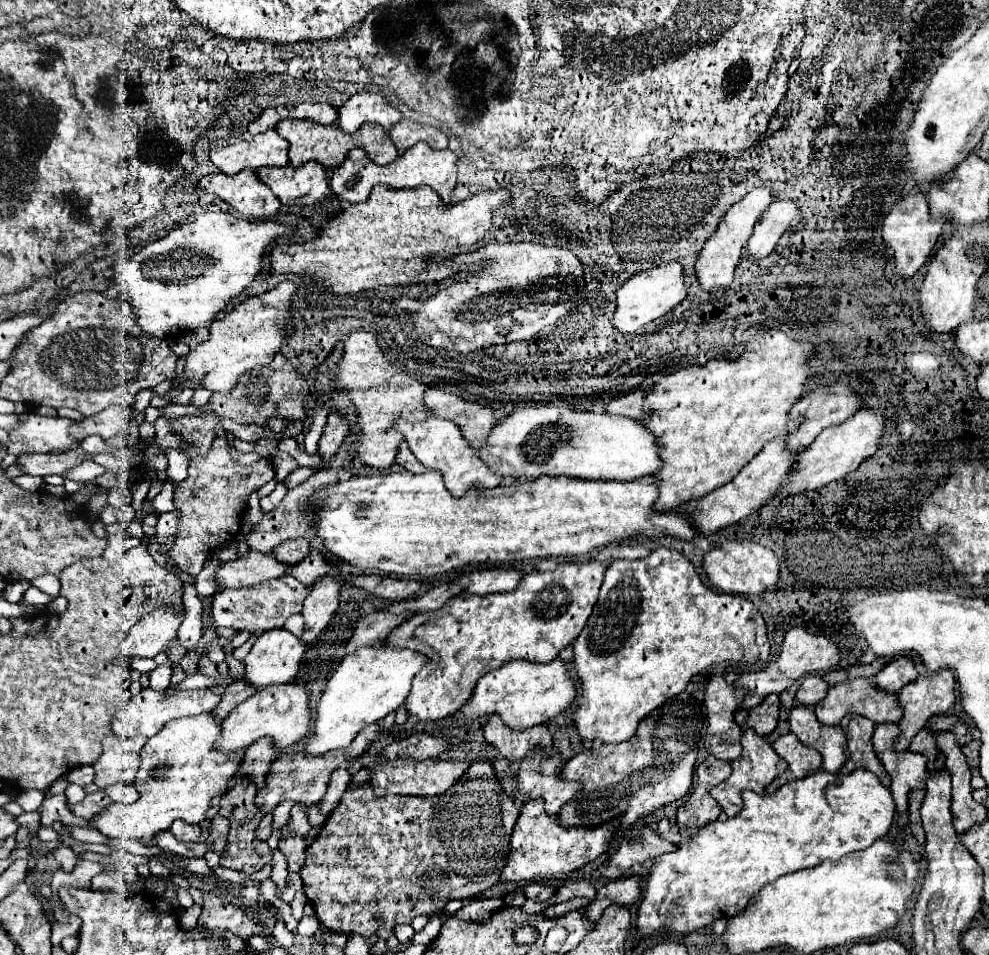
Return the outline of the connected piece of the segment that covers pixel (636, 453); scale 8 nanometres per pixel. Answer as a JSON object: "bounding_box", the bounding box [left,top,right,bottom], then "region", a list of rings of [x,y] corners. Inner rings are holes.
{"bounding_box":[476,403,660,481],"region":[[[562,403],[550,405],[530,405],[524,409],[512,411],[506,419],[498,421],[490,431],[486,443],[476,449],[478,457],[488,465],[494,475],[528,479],[534,481],[546,475],[564,475],[572,479],[590,479],[590,481],[632,481],[646,475],[652,475],[660,467],[656,453],[656,437],[644,429],[642,421],[628,421],[626,417],[614,417],[606,413],[586,413],[572,411]]]}

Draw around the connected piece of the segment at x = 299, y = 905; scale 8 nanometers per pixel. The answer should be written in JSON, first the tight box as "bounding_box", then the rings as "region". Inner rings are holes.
{"bounding_box":[291,893,308,920],"region":[[[296,893],[291,902],[291,907],[293,915],[297,920],[300,920],[304,916],[303,910],[307,902],[308,898],[305,893]]]}

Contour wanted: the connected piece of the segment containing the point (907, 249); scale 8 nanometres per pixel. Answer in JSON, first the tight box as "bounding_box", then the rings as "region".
{"bounding_box":[882,193,946,279],"region":[[[914,193],[908,195],[906,199],[898,201],[892,211],[886,215],[884,225],[882,225],[882,243],[886,249],[892,251],[894,259],[894,273],[902,279],[910,279],[918,273],[918,269],[930,259],[932,249],[942,233],[946,221],[932,221],[930,211],[928,211],[928,201],[924,193]]]}

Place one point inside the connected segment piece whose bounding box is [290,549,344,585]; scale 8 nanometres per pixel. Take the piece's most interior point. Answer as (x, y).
(314, 567)

